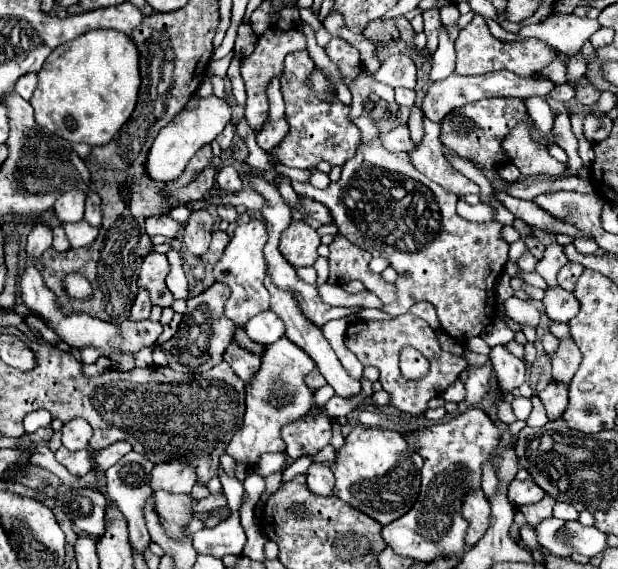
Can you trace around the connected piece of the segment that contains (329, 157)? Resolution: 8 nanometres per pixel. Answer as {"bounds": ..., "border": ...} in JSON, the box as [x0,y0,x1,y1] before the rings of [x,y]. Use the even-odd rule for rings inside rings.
{"bounds":[272,50,360,168],"border":[[[306,50],[290,52],[284,66],[282,94],[286,102],[286,120],[290,130],[272,153],[280,164],[291,168],[316,168],[320,162],[342,166],[356,154],[356,148],[360,146],[360,130],[348,118],[350,106],[342,104],[336,96],[332,96],[330,100],[320,100],[316,96],[308,82],[314,70],[314,62],[310,60]]]}

